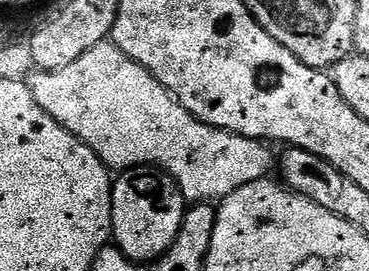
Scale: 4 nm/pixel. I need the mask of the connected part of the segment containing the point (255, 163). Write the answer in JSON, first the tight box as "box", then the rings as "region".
{"box":[32,39,276,203],"region":[[[107,39],[96,43],[96,47],[92,47],[92,51],[84,51],[84,55],[80,55],[80,59],[76,59],[76,63],[72,63],[72,67],[64,67],[56,73],[35,72],[34,81],[32,80],[32,90],[34,99],[40,105],[48,116],[67,129],[72,135],[76,135],[76,139],[80,139],[85,143],[100,160],[104,162],[107,169],[111,171],[138,171],[143,167],[149,167],[154,171],[161,171],[166,176],[171,177],[178,184],[179,191],[182,192],[183,199],[188,203],[218,203],[223,197],[232,195],[232,191],[236,191],[240,187],[244,187],[248,183],[256,183],[271,176],[270,168],[275,168],[276,157],[269,153],[267,146],[261,141],[253,141],[247,137],[236,137],[233,133],[217,129],[211,125],[205,125],[204,122],[196,120],[188,111],[184,111],[184,107],[180,107],[180,103],[176,103],[174,98],[167,93],[165,87],[161,85],[154,76],[151,75],[144,67],[140,67],[140,63],[136,63],[132,59],[128,59],[128,55],[124,55],[124,51],[120,51],[120,47],[116,47],[113,40]]]}

